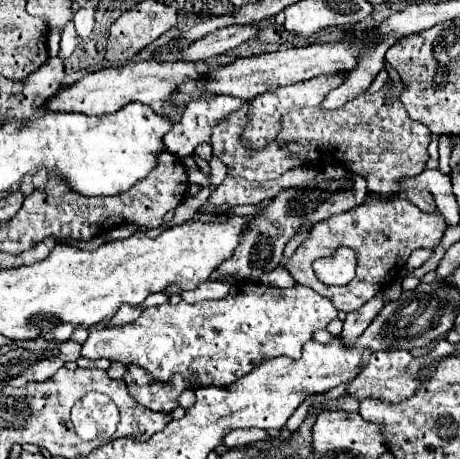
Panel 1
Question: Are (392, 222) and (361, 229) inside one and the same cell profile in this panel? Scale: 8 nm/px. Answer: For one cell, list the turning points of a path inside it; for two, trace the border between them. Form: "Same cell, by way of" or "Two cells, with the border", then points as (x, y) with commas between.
Same cell, by way of (376, 226)

